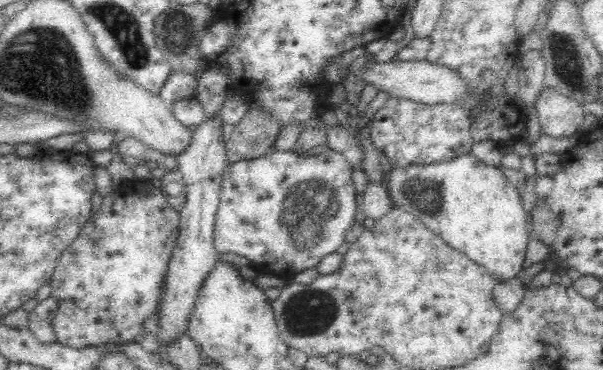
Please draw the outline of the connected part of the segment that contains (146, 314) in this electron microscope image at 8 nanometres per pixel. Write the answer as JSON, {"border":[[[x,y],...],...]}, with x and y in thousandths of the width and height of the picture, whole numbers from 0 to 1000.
{"border":[[[219,481],[216,489],[207,489],[199,508],[192,508],[187,522],[171,535],[167,568],[159,581],[153,578],[149,595],[139,605],[136,627],[129,632],[129,643],[96,697],[93,730],[90,730],[83,757],[85,797],[96,808],[98,822],[98,835],[85,870],[86,892],[93,908],[93,924],[123,941],[136,941],[166,935],[177,924],[202,930],[216,927],[219,919],[229,919],[237,892],[237,870],[245,865],[264,835],[267,795],[270,792],[269,762],[274,762],[280,703],[284,700],[289,665],[292,665],[292,649],[295,649],[297,638],[297,592],[299,578],[277,546],[267,511],[255,505],[249,489],[237,484]]]}

